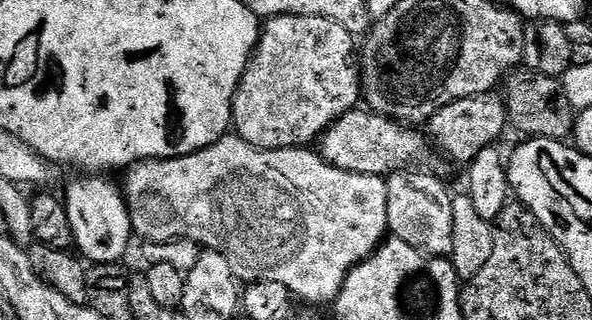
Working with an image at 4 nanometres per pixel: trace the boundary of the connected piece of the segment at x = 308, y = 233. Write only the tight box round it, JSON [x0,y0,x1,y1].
[124,133,390,304]

